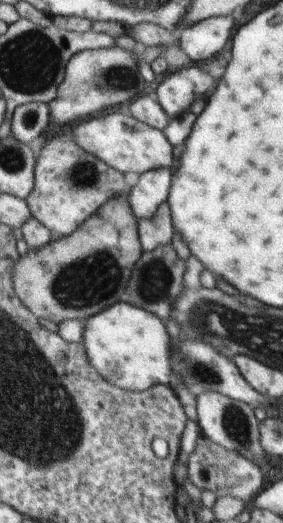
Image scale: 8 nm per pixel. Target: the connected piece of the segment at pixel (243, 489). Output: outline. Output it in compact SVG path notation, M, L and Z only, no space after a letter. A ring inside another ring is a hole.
M200 434L197 440L198 447L188 458L188 474L192 484L202 492L210 490L216 498L222 496L232 496L239 498L246 505L250 504L254 496L262 491L262 472L258 463L254 463L250 458L236 452L223 450L216 445L213 440Z

